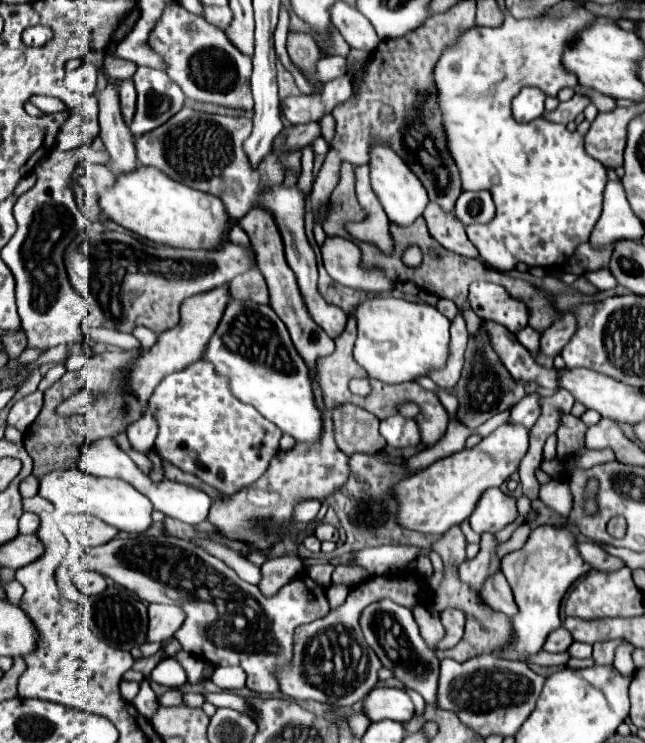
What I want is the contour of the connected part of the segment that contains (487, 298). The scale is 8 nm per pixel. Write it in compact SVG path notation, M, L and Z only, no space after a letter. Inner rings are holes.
M474 282L470 286L470 306L480 318L494 320L514 334L528 326L528 306L522 300L512 298L506 288L498 284Z

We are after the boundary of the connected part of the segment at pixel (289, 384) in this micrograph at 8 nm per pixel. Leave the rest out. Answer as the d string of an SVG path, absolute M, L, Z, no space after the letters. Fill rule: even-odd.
M230 300L202 360L212 362L216 372L228 378L232 396L254 406L284 434L290 434L296 442L318 440L322 414L314 404L308 368L298 356L284 322L270 306L252 300Z

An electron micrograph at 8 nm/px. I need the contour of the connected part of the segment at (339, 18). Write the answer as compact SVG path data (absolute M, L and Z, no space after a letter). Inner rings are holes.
M337 1L330 8L330 12L332 12L332 24L340 30L340 34L350 44L350 48L372 52L378 46L380 38L376 36L376 30L372 28L370 20L356 9L342 1Z

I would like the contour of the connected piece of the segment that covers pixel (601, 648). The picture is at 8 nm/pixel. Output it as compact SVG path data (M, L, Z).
M612 640L612 642L600 642L594 644L594 664L612 664L614 660L614 650L620 644L620 640Z

